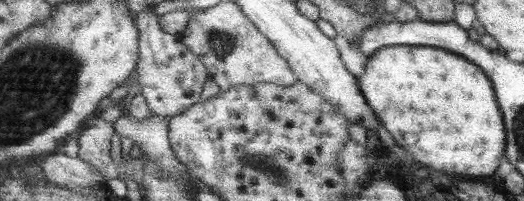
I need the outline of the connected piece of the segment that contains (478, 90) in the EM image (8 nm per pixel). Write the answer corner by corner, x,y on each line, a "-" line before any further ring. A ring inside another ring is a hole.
385,47
371,57
373,59
368,57
365,70
359,77
360,89
380,123
391,131
401,147
413,153
415,161
475,179
490,180
487,177
497,173
501,159
506,155
508,131
496,87
483,69
461,55
436,47

